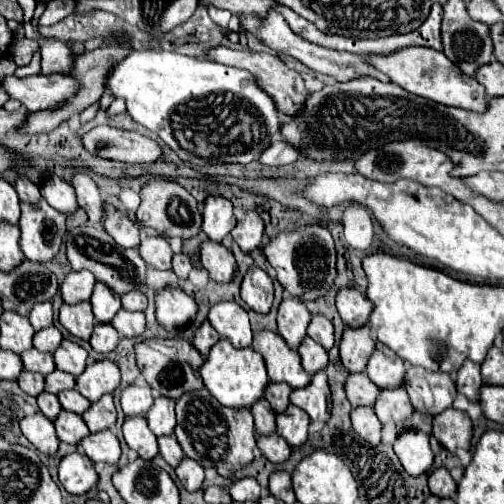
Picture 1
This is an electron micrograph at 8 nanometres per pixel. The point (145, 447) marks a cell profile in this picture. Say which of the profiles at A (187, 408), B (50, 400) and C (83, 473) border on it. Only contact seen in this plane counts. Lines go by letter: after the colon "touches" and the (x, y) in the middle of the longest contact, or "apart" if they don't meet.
A: apart
B: apart
C: apart

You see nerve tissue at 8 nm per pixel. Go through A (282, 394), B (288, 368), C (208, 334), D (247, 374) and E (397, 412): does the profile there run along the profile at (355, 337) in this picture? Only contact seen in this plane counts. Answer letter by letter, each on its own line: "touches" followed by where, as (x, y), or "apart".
A: apart
B: apart
C: apart
D: apart
E: apart

